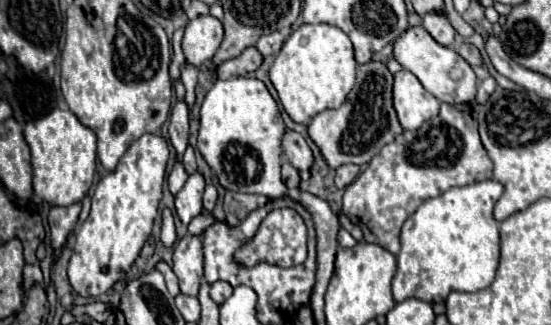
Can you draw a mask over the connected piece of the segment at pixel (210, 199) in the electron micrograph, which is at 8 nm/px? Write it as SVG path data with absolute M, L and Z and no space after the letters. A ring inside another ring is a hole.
M209 184L209 186L205 186L205 194L203 194L203 208L209 210L209 212L213 212L215 204L217 204L217 188Z

